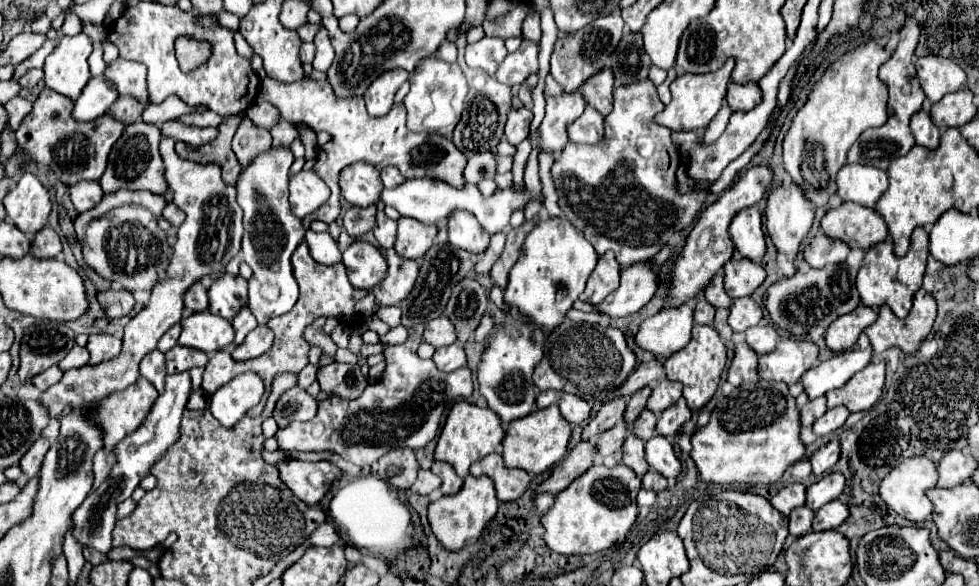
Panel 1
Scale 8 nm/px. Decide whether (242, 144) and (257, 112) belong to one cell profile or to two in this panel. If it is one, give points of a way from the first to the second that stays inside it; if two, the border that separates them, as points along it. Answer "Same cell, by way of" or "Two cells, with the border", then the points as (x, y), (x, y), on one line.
Two cells, with the border (246, 117), (249, 118), (256, 126), (259, 126), (260, 128), (266, 128), (266, 130), (270, 131)

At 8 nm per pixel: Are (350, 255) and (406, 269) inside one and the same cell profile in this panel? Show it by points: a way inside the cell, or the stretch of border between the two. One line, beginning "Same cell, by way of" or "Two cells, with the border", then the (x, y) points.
Two cells, with the border (370, 291), (387, 277), (388, 264), (383, 252)

